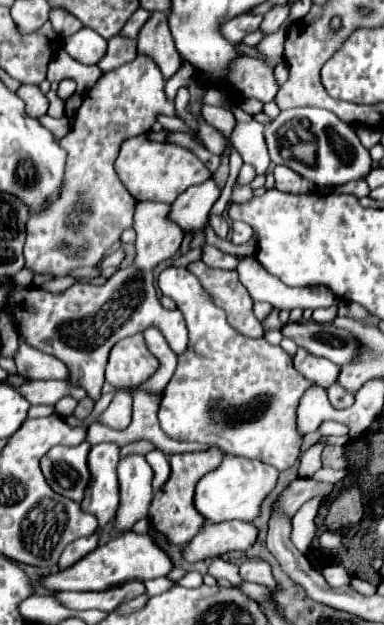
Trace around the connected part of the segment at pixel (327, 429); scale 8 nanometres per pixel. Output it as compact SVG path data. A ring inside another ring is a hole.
M323 422L319 426L319 434L321 436L343 436L347 432L349 432L349 428L343 426L343 424L339 424L339 422Z

